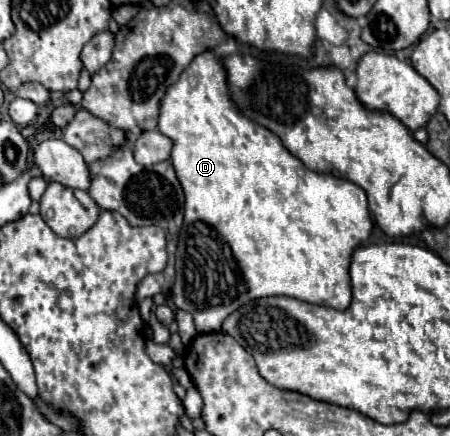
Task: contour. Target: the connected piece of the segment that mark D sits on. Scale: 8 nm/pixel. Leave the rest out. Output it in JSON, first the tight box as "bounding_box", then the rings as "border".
{"bounding_box":[159,52,373,334],"border":[[[213,52],[199,54],[187,70],[179,76],[179,80],[167,88],[163,100],[161,100],[161,112],[159,112],[159,130],[173,140],[173,152],[171,162],[175,166],[177,178],[185,190],[185,222],[181,228],[179,244],[177,244],[177,278],[175,278],[175,304],[181,310],[187,310],[193,316],[195,328],[199,334],[205,332],[219,332],[223,320],[233,314],[239,306],[247,304],[249,300],[265,298],[265,296],[291,296],[309,304],[321,304],[331,306],[335,310],[345,310],[351,304],[351,284],[349,284],[349,264],[353,252],[367,244],[373,234],[373,222],[367,208],[367,196],[365,190],[357,184],[341,178],[333,178],[329,174],[317,174],[313,170],[303,168],[303,162],[297,160],[289,150],[281,144],[281,140],[267,128],[255,124],[253,120],[241,116],[227,94],[227,82],[225,82],[225,70],[219,62],[219,58]]]}

